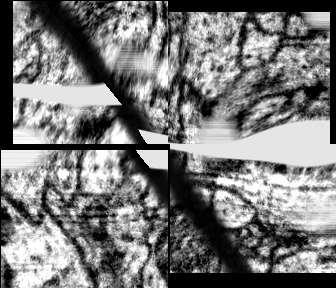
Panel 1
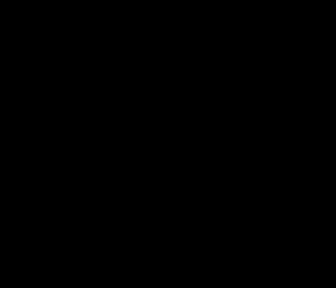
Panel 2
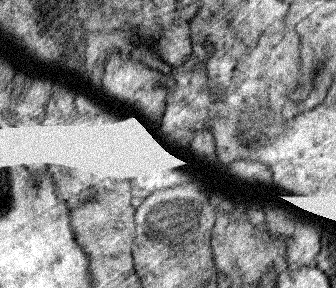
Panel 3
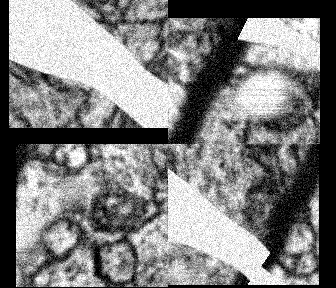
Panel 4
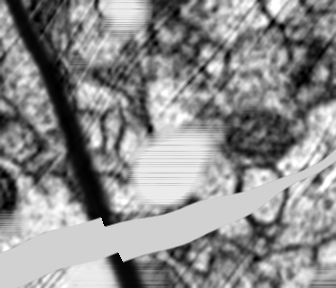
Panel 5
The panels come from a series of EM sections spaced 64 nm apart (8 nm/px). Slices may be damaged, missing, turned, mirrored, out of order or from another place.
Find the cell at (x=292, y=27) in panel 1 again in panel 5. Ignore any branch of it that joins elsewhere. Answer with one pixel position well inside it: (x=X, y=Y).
(x=329, y=1)

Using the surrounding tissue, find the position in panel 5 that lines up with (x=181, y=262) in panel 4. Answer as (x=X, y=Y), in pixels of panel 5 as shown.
(x=34, y=100)

